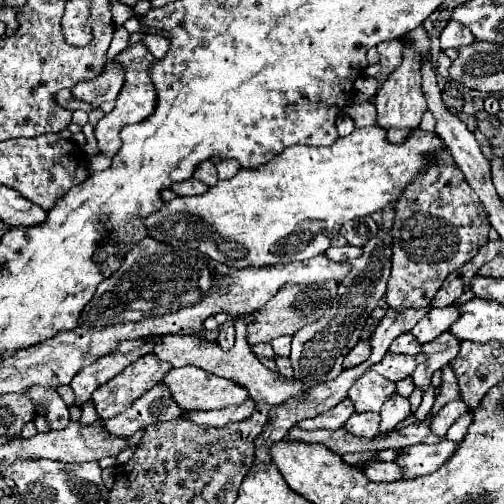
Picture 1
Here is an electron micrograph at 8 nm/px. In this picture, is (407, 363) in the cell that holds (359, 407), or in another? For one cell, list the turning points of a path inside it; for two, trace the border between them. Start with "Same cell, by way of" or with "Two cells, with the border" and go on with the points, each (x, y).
Two cells, with the border (371, 368), (374, 371), (376, 371), (376, 373), (383, 375), (386, 379), (391, 379), (396, 384)

